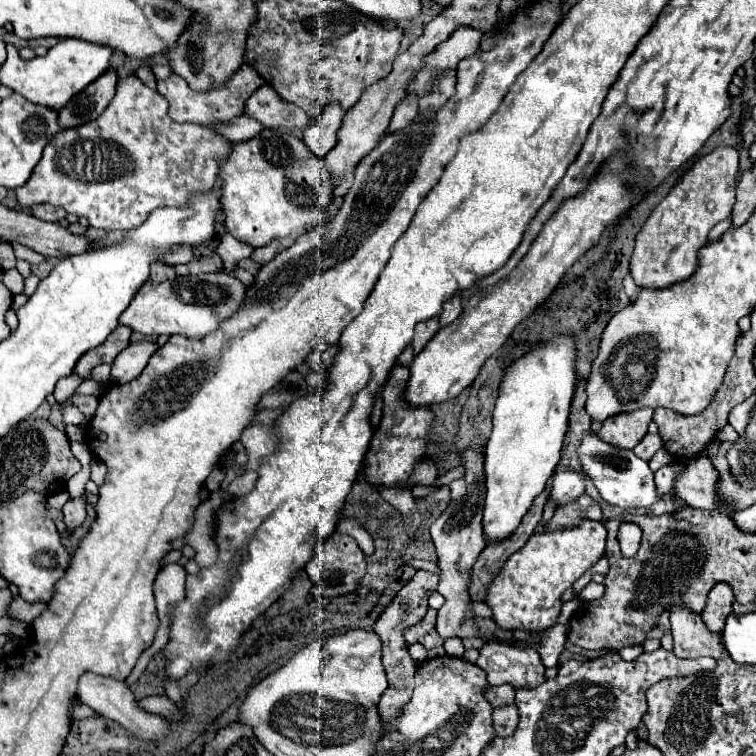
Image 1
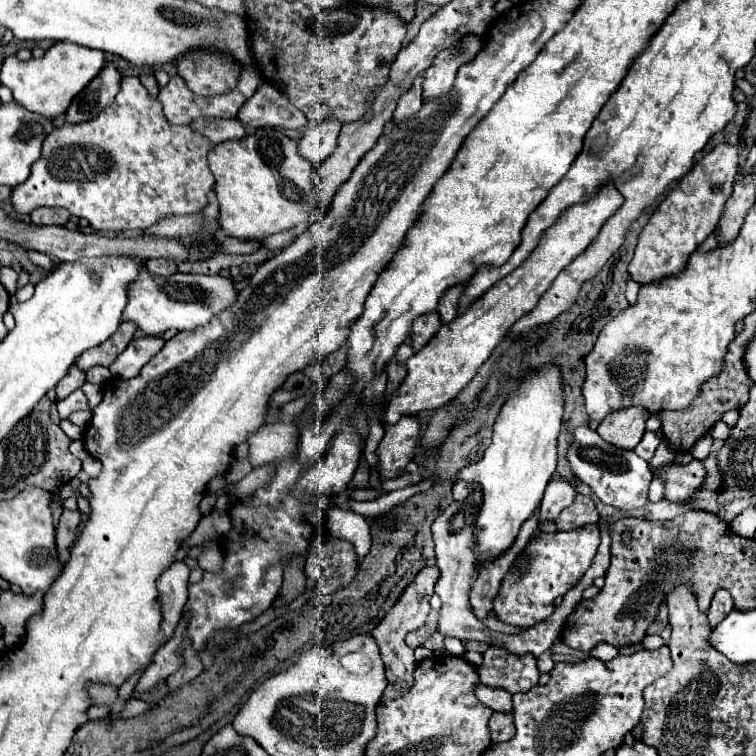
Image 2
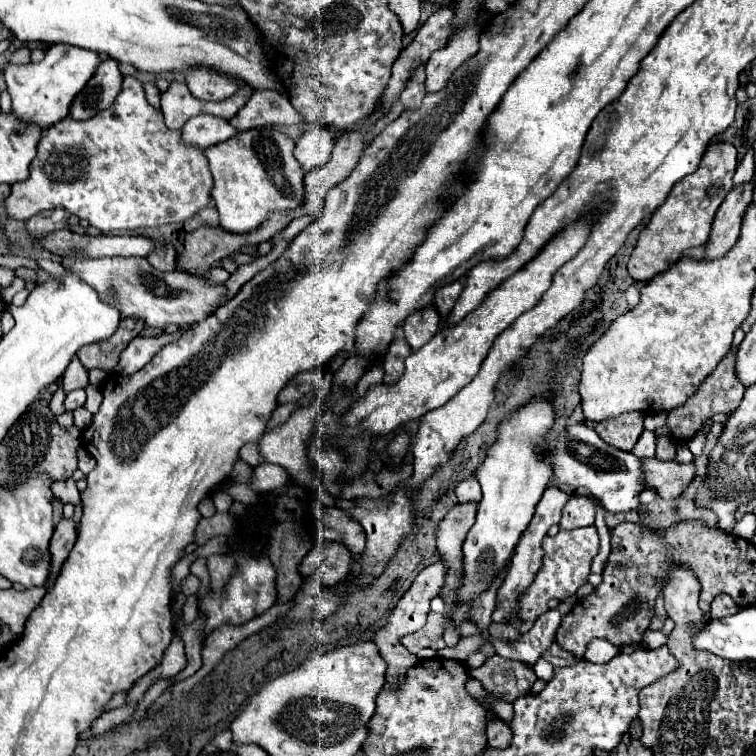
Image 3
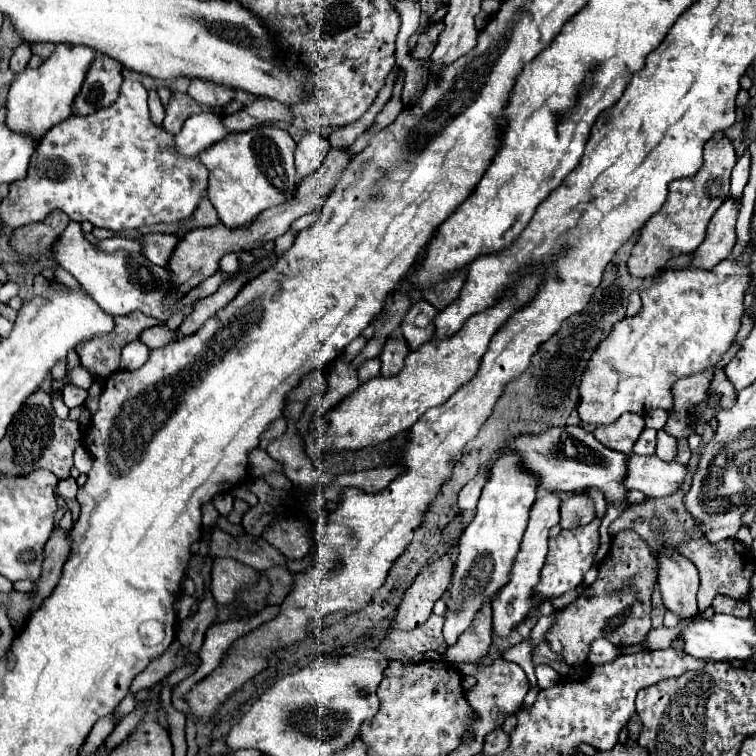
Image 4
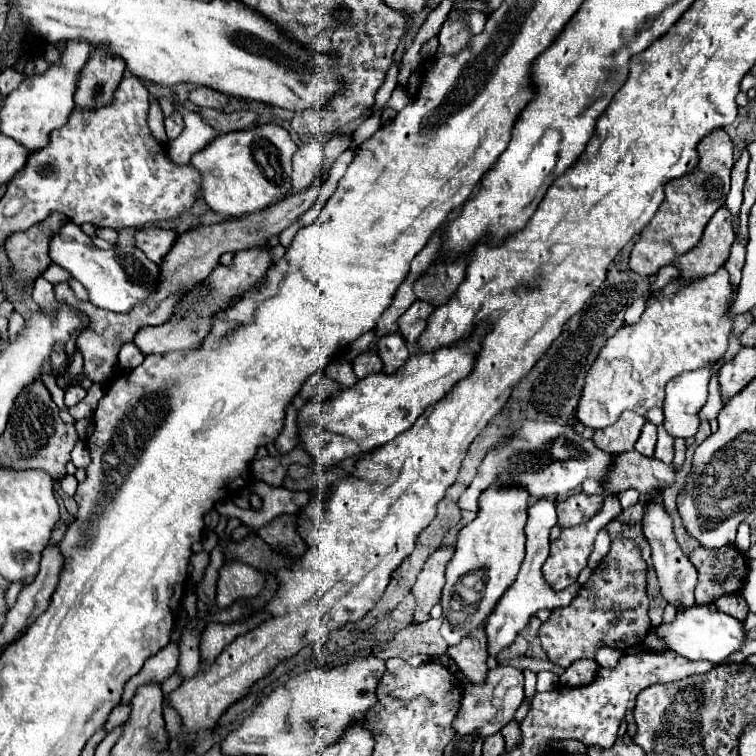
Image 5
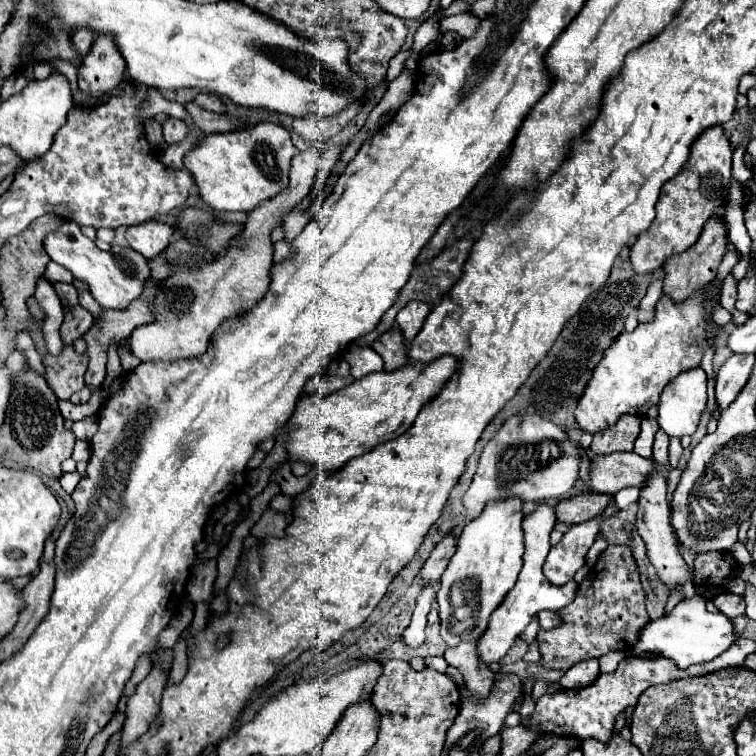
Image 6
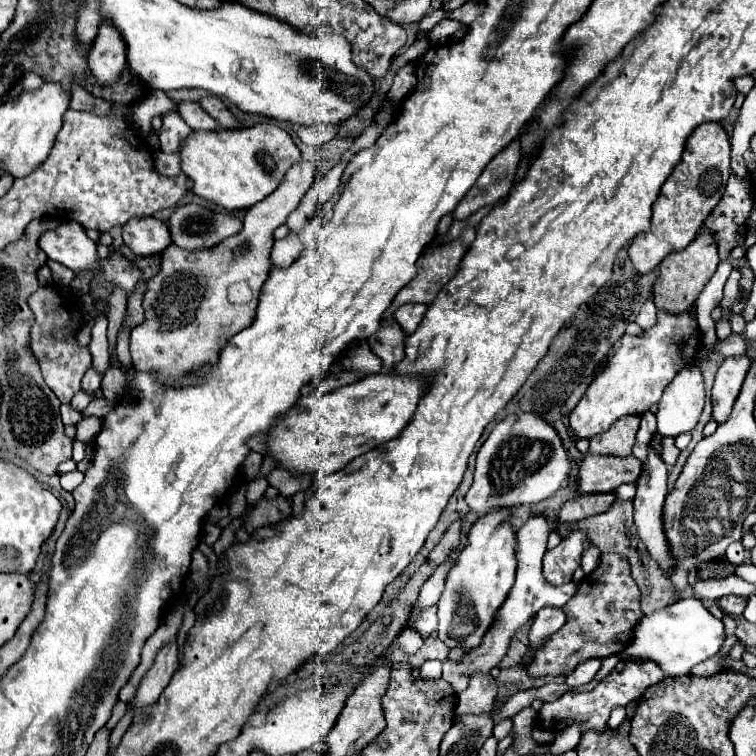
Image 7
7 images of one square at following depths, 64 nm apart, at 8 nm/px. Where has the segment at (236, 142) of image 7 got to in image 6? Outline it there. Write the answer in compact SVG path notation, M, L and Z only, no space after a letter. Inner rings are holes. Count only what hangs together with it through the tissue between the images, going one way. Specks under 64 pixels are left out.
M272 122L224 134L206 134L204 144L184 160L192 172L200 198L216 212L252 212L264 200L278 196L288 186L290 160L298 152L290 134Z

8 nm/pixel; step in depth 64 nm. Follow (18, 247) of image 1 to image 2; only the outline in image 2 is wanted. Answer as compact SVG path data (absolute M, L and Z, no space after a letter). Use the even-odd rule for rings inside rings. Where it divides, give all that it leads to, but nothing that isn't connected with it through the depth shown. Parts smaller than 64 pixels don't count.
M27 251L27 254L33 264L39 266L39 268L43 268L43 270L52 271L57 266L56 261L45 254L36 251Z

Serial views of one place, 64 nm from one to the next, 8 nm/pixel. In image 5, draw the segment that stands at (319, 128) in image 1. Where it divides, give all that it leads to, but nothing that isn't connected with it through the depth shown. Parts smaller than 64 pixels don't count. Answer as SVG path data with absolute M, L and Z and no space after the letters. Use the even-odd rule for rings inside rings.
M308 138L294 154L294 172L292 172L292 192L298 192L300 188L306 188L312 178L316 176L318 166L322 164L324 156L324 142L318 138Z

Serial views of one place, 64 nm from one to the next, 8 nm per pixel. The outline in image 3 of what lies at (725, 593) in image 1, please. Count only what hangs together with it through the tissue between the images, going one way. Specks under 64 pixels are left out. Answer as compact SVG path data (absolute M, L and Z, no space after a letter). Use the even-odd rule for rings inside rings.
M718 594L714 600L712 600L712 608L710 608L710 620L716 620L716 618L724 618L732 612L738 612L740 608L736 606L736 602L728 596L728 594Z

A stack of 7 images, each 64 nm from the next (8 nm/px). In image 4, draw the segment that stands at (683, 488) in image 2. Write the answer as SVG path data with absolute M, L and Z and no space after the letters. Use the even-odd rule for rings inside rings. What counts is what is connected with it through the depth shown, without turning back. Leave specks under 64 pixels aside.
M636 456L628 460L628 490L640 490L646 498L664 498L674 494L684 478L688 476L688 466L678 462L664 462L658 456Z

